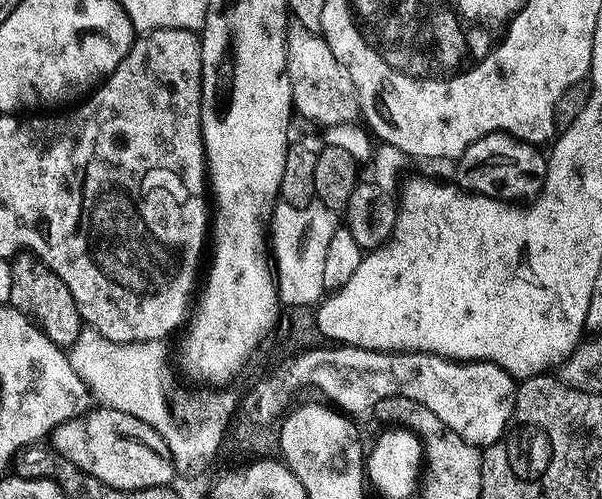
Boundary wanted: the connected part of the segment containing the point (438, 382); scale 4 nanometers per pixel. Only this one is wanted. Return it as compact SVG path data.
M401 352L399 353L399 390L391 392L391 397L409 398L425 406L459 437L475 447L484 448L503 436L515 405L516 387L515 378L495 363L449 360L446 356L433 355L431 352Z

